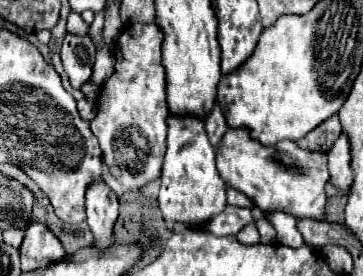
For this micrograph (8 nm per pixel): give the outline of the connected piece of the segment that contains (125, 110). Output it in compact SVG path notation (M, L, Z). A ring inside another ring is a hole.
M154 22L124 26L114 52L116 70L100 90L96 118L90 124L94 136L100 140L104 162L108 164L112 176L126 190L142 190L148 182L158 178L162 170L162 154L166 152L166 114L170 110L166 102L166 72L162 66L162 32Z

